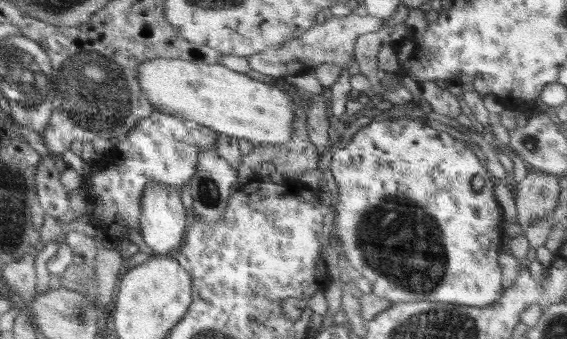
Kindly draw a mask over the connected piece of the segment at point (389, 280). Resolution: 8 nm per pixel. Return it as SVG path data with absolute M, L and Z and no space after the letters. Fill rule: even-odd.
M400 117L378 122L372 121L355 133L344 148L334 148L324 165L331 170L339 189L340 203L334 208L336 213L334 228L335 232L339 232L335 236L345 250L347 270L354 277L365 277L373 286L371 294L375 294L378 298L385 298L394 304L425 301L461 304L466 307L489 307L502 298L504 289L498 256L503 244L502 235L508 229L508 225L504 220L503 210L494 196L493 176L487 173L487 168L481 164L479 158L470 147L465 145L465 142L428 126L421 118ZM475 176L481 176L485 180L481 190L473 189Z

